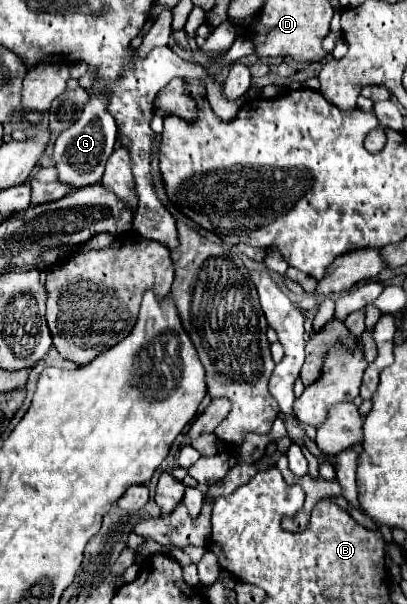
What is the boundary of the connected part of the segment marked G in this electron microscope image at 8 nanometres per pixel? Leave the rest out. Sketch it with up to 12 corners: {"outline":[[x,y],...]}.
{"outline":[[108,92],[54,142],[58,182],[94,186],[114,152]]}

